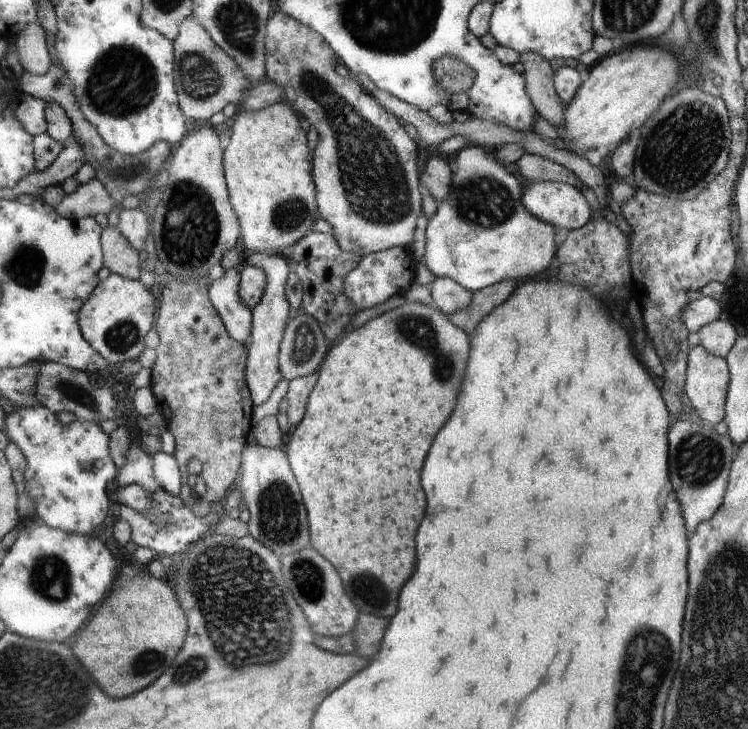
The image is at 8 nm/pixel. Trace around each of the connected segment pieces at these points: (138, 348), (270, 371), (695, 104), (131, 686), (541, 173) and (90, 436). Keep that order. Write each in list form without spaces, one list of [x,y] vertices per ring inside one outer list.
[[[117,273],[102,280],[80,310],[80,329],[84,337],[117,368],[125,360],[135,361],[145,350],[145,336],[155,329],[155,310],[159,301],[141,279],[128,279]]]
[[[252,253],[246,264],[258,266],[265,271],[268,278],[268,285],[258,305],[255,305],[252,313],[252,335],[248,346],[248,368],[246,378],[252,401],[255,406],[265,404],[275,390],[275,386],[281,382],[283,375],[280,371],[280,346],[284,340],[284,334],[288,328],[289,319],[294,315],[294,311],[287,302],[285,296],[285,286],[289,280],[291,269],[286,258],[286,254]]]
[[[683,88],[667,98],[641,126],[632,174],[636,186],[648,193],[688,201],[725,168],[731,136],[728,112],[719,97],[697,88]]]
[[[139,565],[123,566],[116,578],[113,594],[107,597],[105,604],[97,606],[93,620],[79,634],[77,644],[73,646],[77,658],[89,670],[89,674],[99,682],[99,686],[113,698],[125,698],[141,692],[161,678],[175,662],[187,640],[187,616],[175,596],[173,586],[165,578],[157,579],[149,571],[141,570]]]
[[[523,153],[516,160],[517,170],[523,178],[535,181],[563,181],[564,183],[573,185],[577,190],[579,185],[578,178],[565,167],[554,163],[553,161],[541,158],[539,155],[531,153]]]
[[[43,406],[5,415],[5,433],[28,458],[28,469],[23,474],[25,493],[33,500],[35,517],[40,522],[93,537],[95,526],[107,518],[111,502],[154,512],[147,487],[117,486],[118,467],[110,453],[111,437],[103,432],[100,423],[76,420],[63,425],[51,409]]]

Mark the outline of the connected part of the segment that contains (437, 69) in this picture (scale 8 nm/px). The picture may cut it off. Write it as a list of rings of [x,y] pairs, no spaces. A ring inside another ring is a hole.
[[[445,55],[432,64],[432,73],[447,92],[465,92],[473,82],[475,73],[455,55]]]

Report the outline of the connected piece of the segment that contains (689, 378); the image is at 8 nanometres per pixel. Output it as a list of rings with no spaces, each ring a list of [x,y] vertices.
[[[701,345],[688,348],[682,392],[691,402],[697,416],[711,427],[721,427],[728,387],[728,366],[724,358],[709,354]]]

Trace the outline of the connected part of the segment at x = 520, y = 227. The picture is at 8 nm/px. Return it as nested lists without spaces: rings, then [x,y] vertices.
[[[469,144],[459,149],[452,158],[452,185],[450,195],[437,202],[437,210],[426,226],[426,244],[423,263],[436,278],[453,279],[461,288],[470,293],[484,289],[507,279],[527,280],[551,264],[556,248],[553,243],[553,230],[550,224],[541,222],[524,210],[520,198],[523,188],[491,155],[491,150]]]

